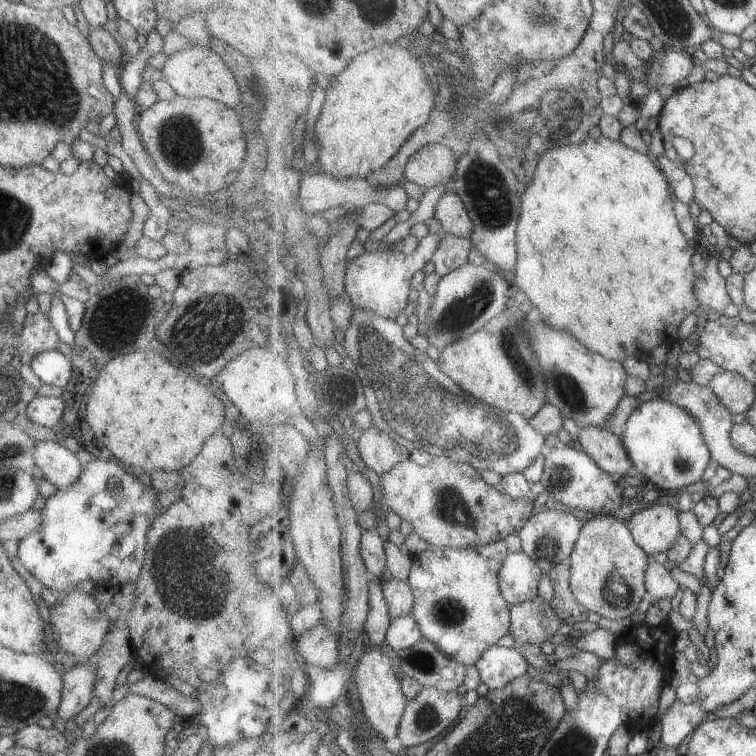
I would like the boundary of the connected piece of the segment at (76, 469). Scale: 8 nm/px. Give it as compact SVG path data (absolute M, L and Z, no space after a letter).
M58 439L35 442L33 456L35 466L42 470L45 478L56 489L72 486L81 476L83 464L78 460L76 454L61 446Z

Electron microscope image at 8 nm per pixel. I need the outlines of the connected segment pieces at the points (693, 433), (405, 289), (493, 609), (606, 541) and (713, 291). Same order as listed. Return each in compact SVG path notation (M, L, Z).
M656 397L642 404L625 425L624 444L635 467L651 484L667 490L683 490L704 481L704 474L713 462L713 452L704 426L691 410Z
M444 231L430 233L411 255L396 251L392 253L364 251L362 255L351 260L347 269L347 292L351 297L352 304L358 308L364 308L364 310L374 310L376 314L392 320L397 320L400 314L409 312L412 307L410 303L412 280L420 270L426 268L428 262L433 262L443 236Z
M505 541L465 548L443 548L432 545L420 556L414 556L411 586L416 607L413 614L423 630L424 638L434 642L447 656L466 666L476 666L487 651L511 633L513 606L501 590L500 570L511 554Z
M596 514L591 521L585 523L585 528L571 560L573 562L571 565L573 568L573 590L583 606L608 619L632 617L636 612L639 612L640 602L649 593L647 577L651 566L651 556L636 541L630 522L620 520L613 514Z
M713 256L709 259L708 270L696 282L698 300L706 304L707 308L714 308L720 314L733 304L732 296L726 278L720 273L718 259Z

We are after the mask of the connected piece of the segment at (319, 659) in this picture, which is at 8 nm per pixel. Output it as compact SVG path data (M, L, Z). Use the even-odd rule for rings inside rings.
M325 619L321 624L311 632L308 632L304 637L297 639L297 642L292 646L291 651L297 654L307 666L322 668L323 670L335 670L340 664L340 648L337 635L325 624Z

